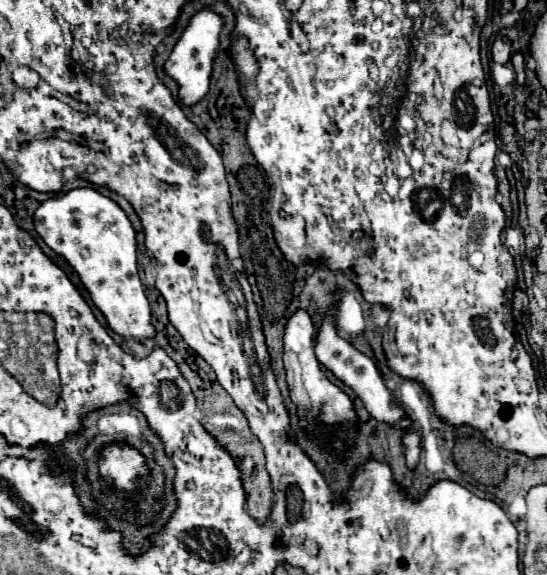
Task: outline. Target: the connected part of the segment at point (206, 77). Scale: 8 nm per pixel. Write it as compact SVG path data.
M210 8L198 10L188 26L184 28L182 36L178 38L176 46L172 48L168 60L164 62L164 72L178 84L178 98L182 106L196 106L210 90L210 74L212 64L220 48L220 32L224 28L224 18Z

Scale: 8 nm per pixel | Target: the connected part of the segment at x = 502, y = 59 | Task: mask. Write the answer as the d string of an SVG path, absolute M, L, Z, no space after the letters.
M496 36L491 50L492 60L496 64L508 64L510 62L511 41L506 36Z

